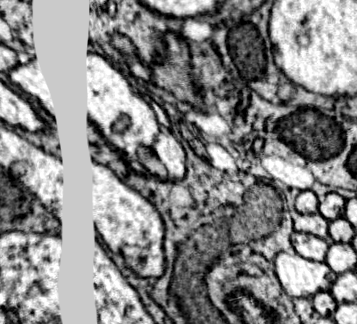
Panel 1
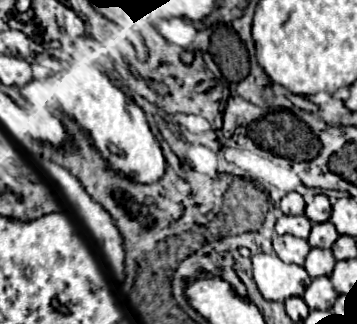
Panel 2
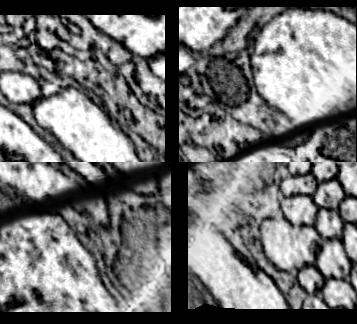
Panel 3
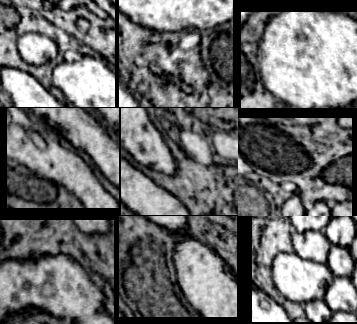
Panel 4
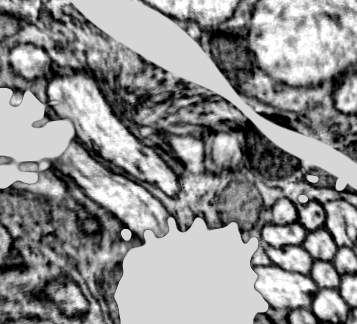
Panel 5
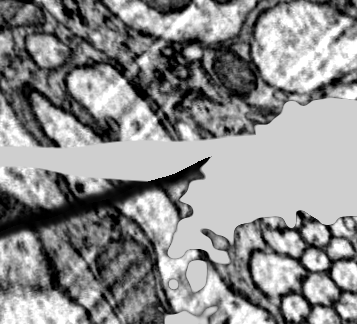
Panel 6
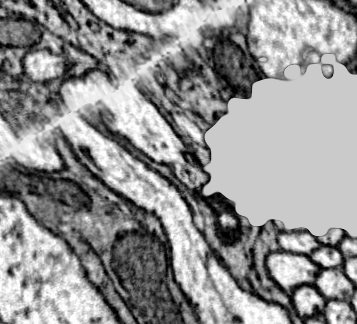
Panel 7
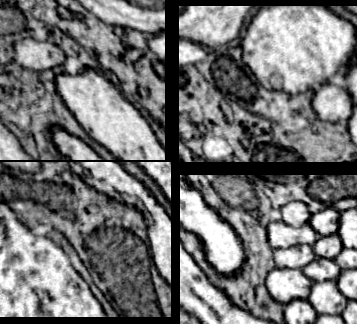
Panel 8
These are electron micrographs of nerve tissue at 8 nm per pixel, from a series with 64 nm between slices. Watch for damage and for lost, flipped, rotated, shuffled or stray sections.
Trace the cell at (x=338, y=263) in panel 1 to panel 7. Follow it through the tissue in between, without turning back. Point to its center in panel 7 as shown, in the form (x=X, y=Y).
(x=329, y=257)

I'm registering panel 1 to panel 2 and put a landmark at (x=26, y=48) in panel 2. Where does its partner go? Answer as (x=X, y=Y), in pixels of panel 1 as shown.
(x=9, y=34)

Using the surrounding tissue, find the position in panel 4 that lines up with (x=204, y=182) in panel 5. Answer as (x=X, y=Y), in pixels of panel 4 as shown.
(x=211, y=168)

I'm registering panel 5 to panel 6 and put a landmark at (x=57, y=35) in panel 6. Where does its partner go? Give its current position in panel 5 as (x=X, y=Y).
(x=44, y=46)

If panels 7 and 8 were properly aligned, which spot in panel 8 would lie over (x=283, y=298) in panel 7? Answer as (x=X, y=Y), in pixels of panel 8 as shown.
(x=278, y=314)

